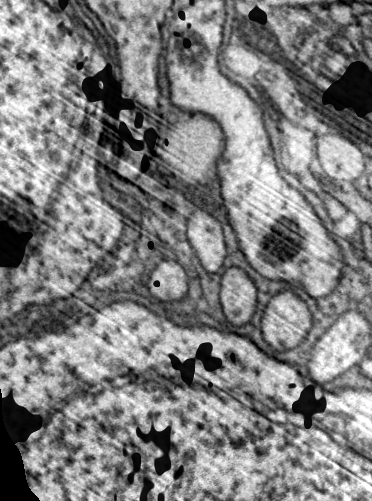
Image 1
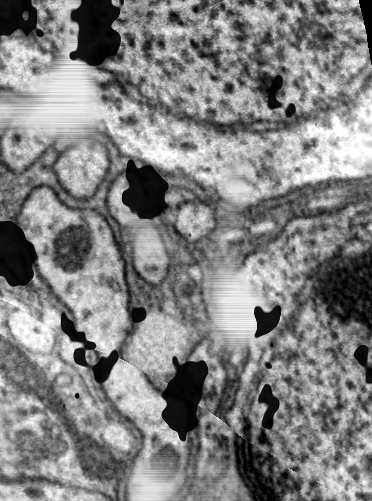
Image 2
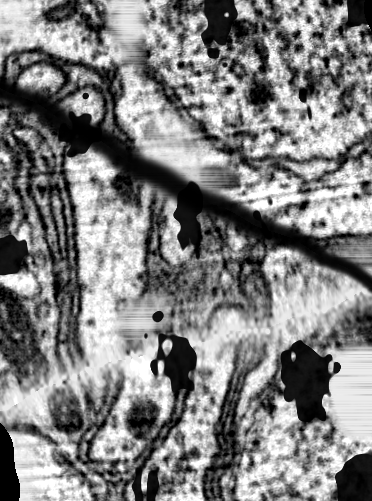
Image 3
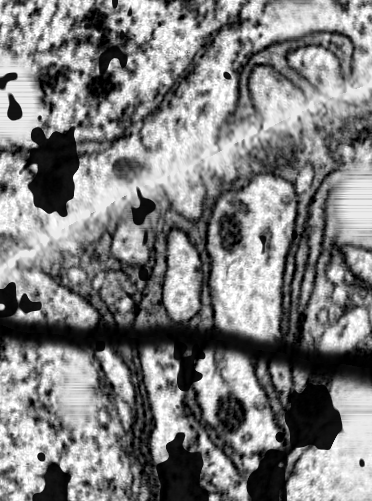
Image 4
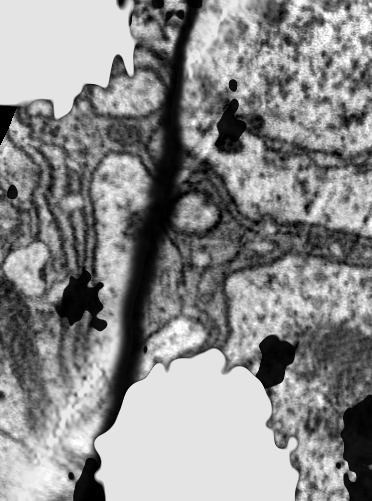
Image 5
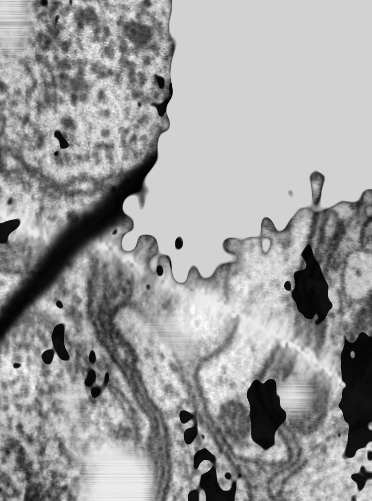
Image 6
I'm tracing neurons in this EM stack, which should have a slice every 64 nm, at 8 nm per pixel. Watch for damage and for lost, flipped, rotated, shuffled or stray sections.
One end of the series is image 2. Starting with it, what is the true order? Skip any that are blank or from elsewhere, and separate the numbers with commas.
2, 1, 6, 5, 3, 4

